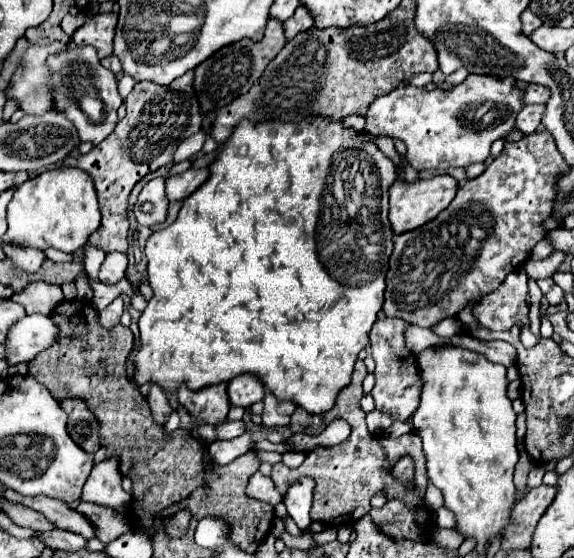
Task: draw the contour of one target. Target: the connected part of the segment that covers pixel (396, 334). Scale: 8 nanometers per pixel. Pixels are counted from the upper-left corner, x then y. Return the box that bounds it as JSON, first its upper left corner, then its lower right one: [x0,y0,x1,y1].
[371,319,421,421]

